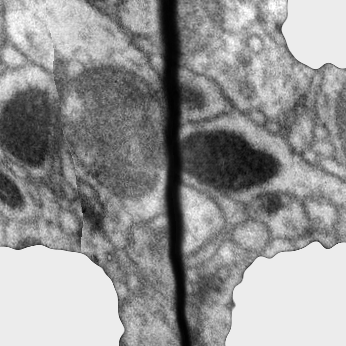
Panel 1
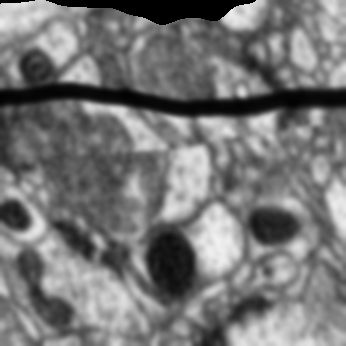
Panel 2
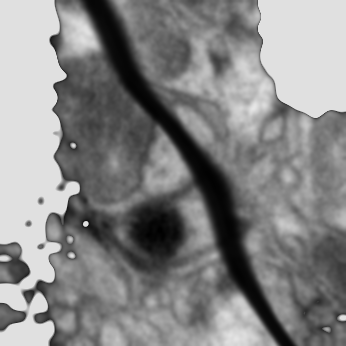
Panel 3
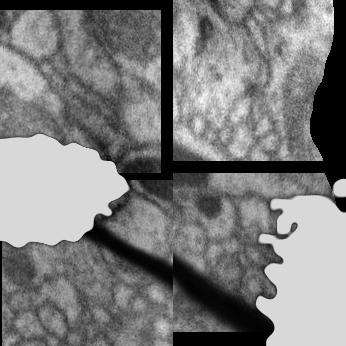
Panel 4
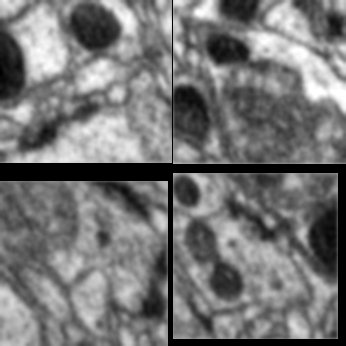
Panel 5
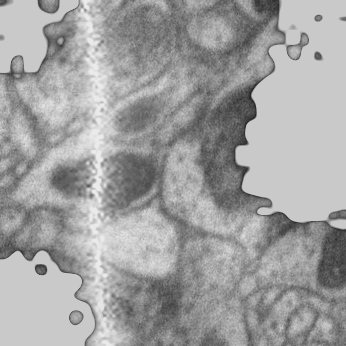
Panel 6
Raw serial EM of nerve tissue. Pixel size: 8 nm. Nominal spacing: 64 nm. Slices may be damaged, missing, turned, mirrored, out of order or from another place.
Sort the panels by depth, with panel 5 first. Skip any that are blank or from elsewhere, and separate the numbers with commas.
5, 2, 3, 4, 1, 6

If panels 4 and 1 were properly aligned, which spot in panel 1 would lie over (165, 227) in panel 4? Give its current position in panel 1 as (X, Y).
(201, 211)

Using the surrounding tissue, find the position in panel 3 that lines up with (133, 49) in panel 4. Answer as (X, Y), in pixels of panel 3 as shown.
(156, 65)

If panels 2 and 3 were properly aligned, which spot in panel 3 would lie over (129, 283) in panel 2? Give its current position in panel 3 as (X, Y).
(107, 250)

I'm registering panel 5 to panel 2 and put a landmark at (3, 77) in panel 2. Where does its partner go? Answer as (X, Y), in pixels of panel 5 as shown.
(218, 10)

